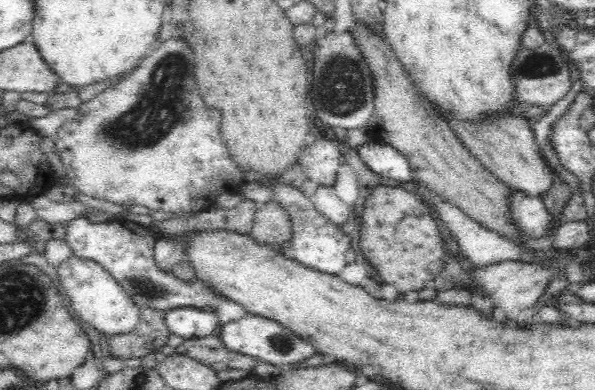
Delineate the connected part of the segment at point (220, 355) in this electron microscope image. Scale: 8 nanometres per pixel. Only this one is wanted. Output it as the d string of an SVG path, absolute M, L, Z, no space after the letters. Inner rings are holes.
M219 332L198 339L185 339L175 352L187 355L219 372L227 368L240 368L251 372L260 362L257 358L233 352L223 344Z

